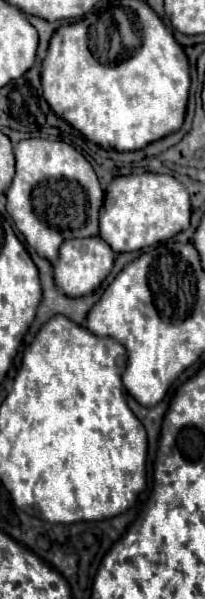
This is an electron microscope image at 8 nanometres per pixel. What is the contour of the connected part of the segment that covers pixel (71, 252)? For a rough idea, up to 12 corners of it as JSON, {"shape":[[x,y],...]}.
{"shape":[[99,237],[63,241],[55,283],[67,297],[93,293],[111,273]]}

